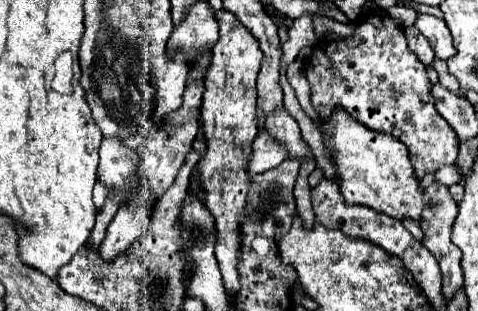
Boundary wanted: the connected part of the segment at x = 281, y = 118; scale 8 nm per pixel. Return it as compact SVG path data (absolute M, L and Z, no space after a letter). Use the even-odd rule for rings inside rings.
M276 110L276 112L268 114L266 130L288 148L288 152L290 152L288 158L304 162L304 156L308 154L308 144L302 140L296 120L286 110Z

